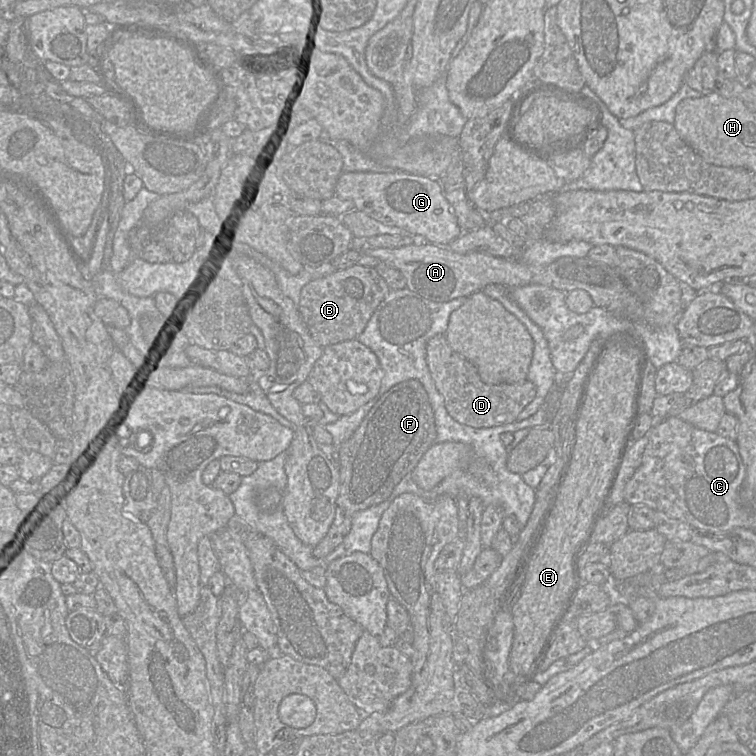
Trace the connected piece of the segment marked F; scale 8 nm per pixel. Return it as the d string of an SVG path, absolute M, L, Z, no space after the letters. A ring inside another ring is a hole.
M408 379L386 391L352 436L338 447L340 484L335 517L327 534L314 547L313 555L316 558L324 558L343 543L351 529L353 515L388 499L396 485L407 474L411 474L424 453L434 443L436 435L434 411L428 393L420 381Z

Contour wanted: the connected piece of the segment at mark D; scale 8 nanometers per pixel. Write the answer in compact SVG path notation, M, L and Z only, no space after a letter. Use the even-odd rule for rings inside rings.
M445 334L435 335L427 342L426 362L437 389L444 397L448 413L459 423L474 428L515 421L536 395L536 386L528 379L516 383L483 382L474 364L451 348Z

